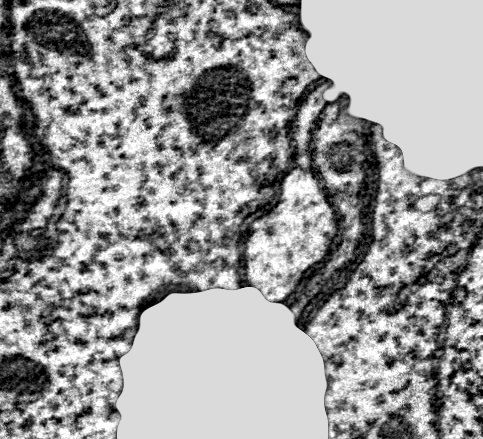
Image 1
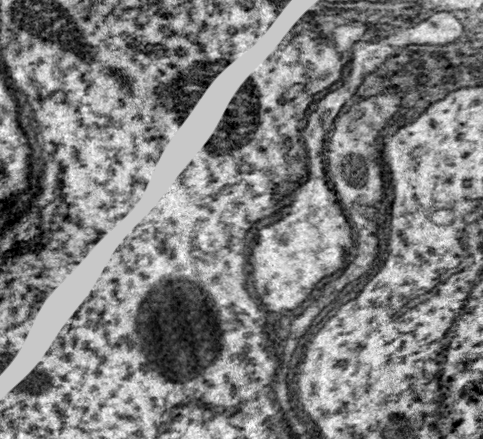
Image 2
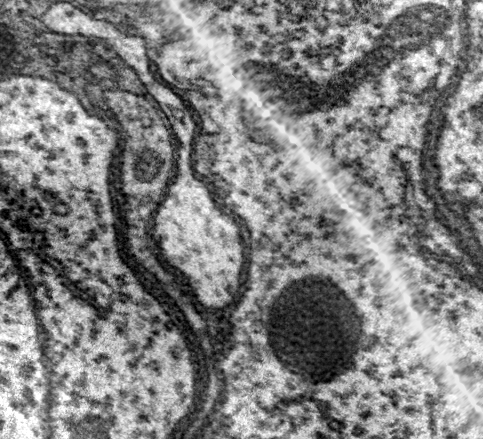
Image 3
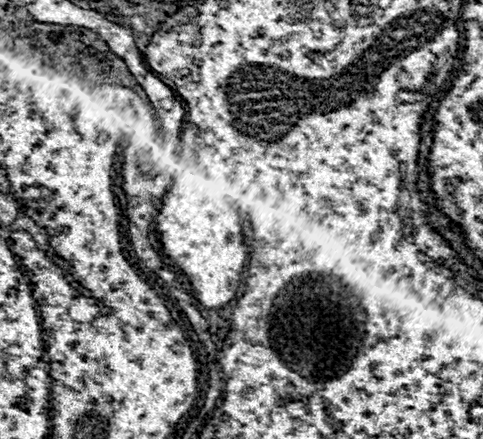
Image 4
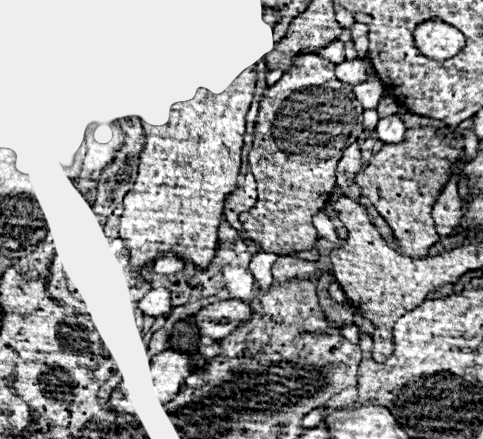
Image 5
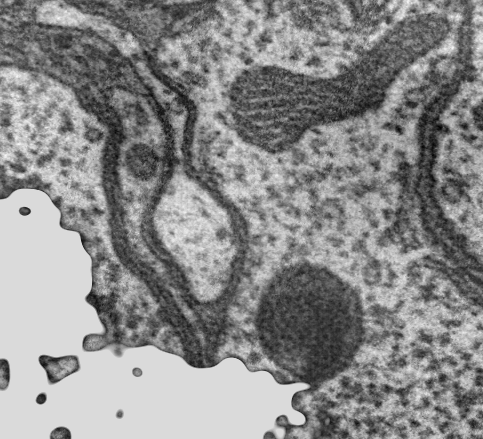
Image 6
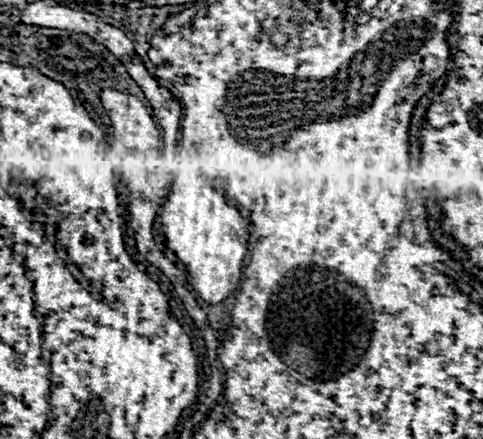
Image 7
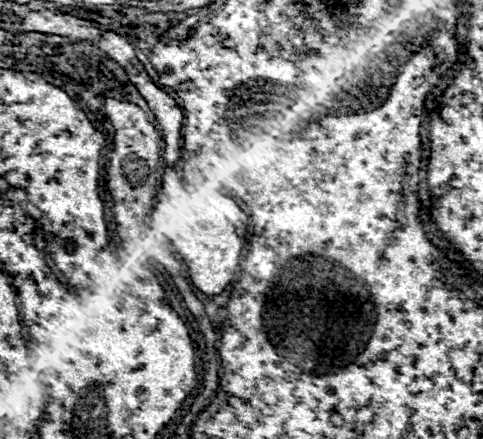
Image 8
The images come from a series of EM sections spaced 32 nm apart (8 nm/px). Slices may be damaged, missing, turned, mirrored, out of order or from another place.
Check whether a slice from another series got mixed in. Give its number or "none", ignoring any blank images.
5

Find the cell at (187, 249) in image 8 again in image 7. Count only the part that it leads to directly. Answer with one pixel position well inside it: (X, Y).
(205, 236)

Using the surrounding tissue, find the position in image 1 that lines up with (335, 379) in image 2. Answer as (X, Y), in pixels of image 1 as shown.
(331, 375)

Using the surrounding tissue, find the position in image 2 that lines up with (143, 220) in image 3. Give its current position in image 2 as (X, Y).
(360, 228)

